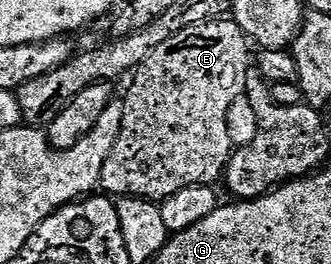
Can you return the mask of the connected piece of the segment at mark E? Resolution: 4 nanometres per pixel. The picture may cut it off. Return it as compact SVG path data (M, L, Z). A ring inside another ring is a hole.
M232 19L202 21L198 25L193 25L172 35L172 39L168 39L168 43L160 43L160 47L156 47L156 51L152 51L152 55L148 55L132 74L134 82L131 83L130 90L126 93L126 101L121 102L123 123L119 129L115 146L112 147L111 153L103 165L101 188L103 185L107 189L103 190L115 198L143 197L149 201L161 203L167 201L172 195L176 195L176 191L184 191L184 187L217 186L217 181L219 184L226 176L226 164L230 162L231 152L235 148L232 139L228 139L228 107L232 107L232 103L236 103L236 99L246 92L246 76L252 67L252 53L250 57L249 48L251 49L251 46L248 44L246 34Z

